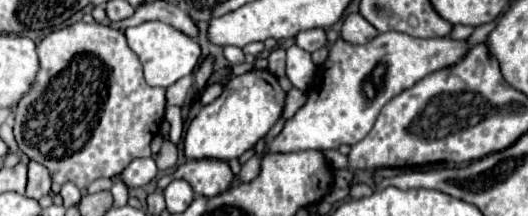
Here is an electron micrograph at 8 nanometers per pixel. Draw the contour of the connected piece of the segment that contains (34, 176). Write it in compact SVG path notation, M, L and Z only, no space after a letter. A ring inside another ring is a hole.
M29 161L29 183L27 183L27 197L41 199L43 195L51 193L51 173L45 165L37 161Z

